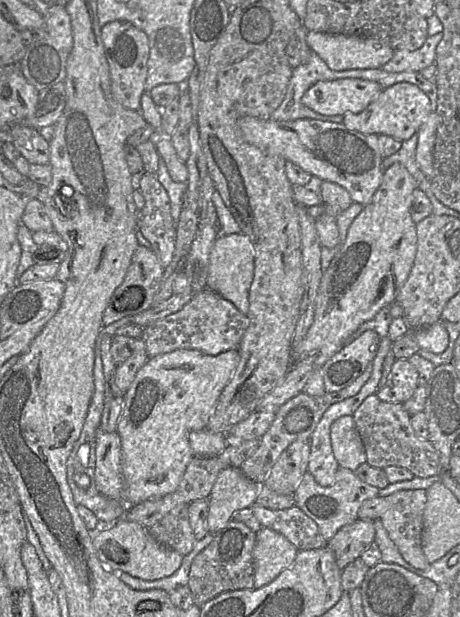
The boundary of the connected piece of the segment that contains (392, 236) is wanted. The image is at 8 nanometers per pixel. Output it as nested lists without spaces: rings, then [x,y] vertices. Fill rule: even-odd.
[[[393,163],[383,171],[379,188],[370,203],[364,206],[348,229],[345,242],[335,254],[327,270],[322,274],[315,300],[314,320],[306,336],[292,347],[295,363],[304,357],[315,358],[316,369],[309,378],[303,392],[309,396],[321,396],[325,391],[322,366],[342,350],[357,329],[372,319],[382,308],[389,307],[406,282],[416,256],[416,224],[411,218],[412,193],[417,188],[416,181],[400,163]]]

